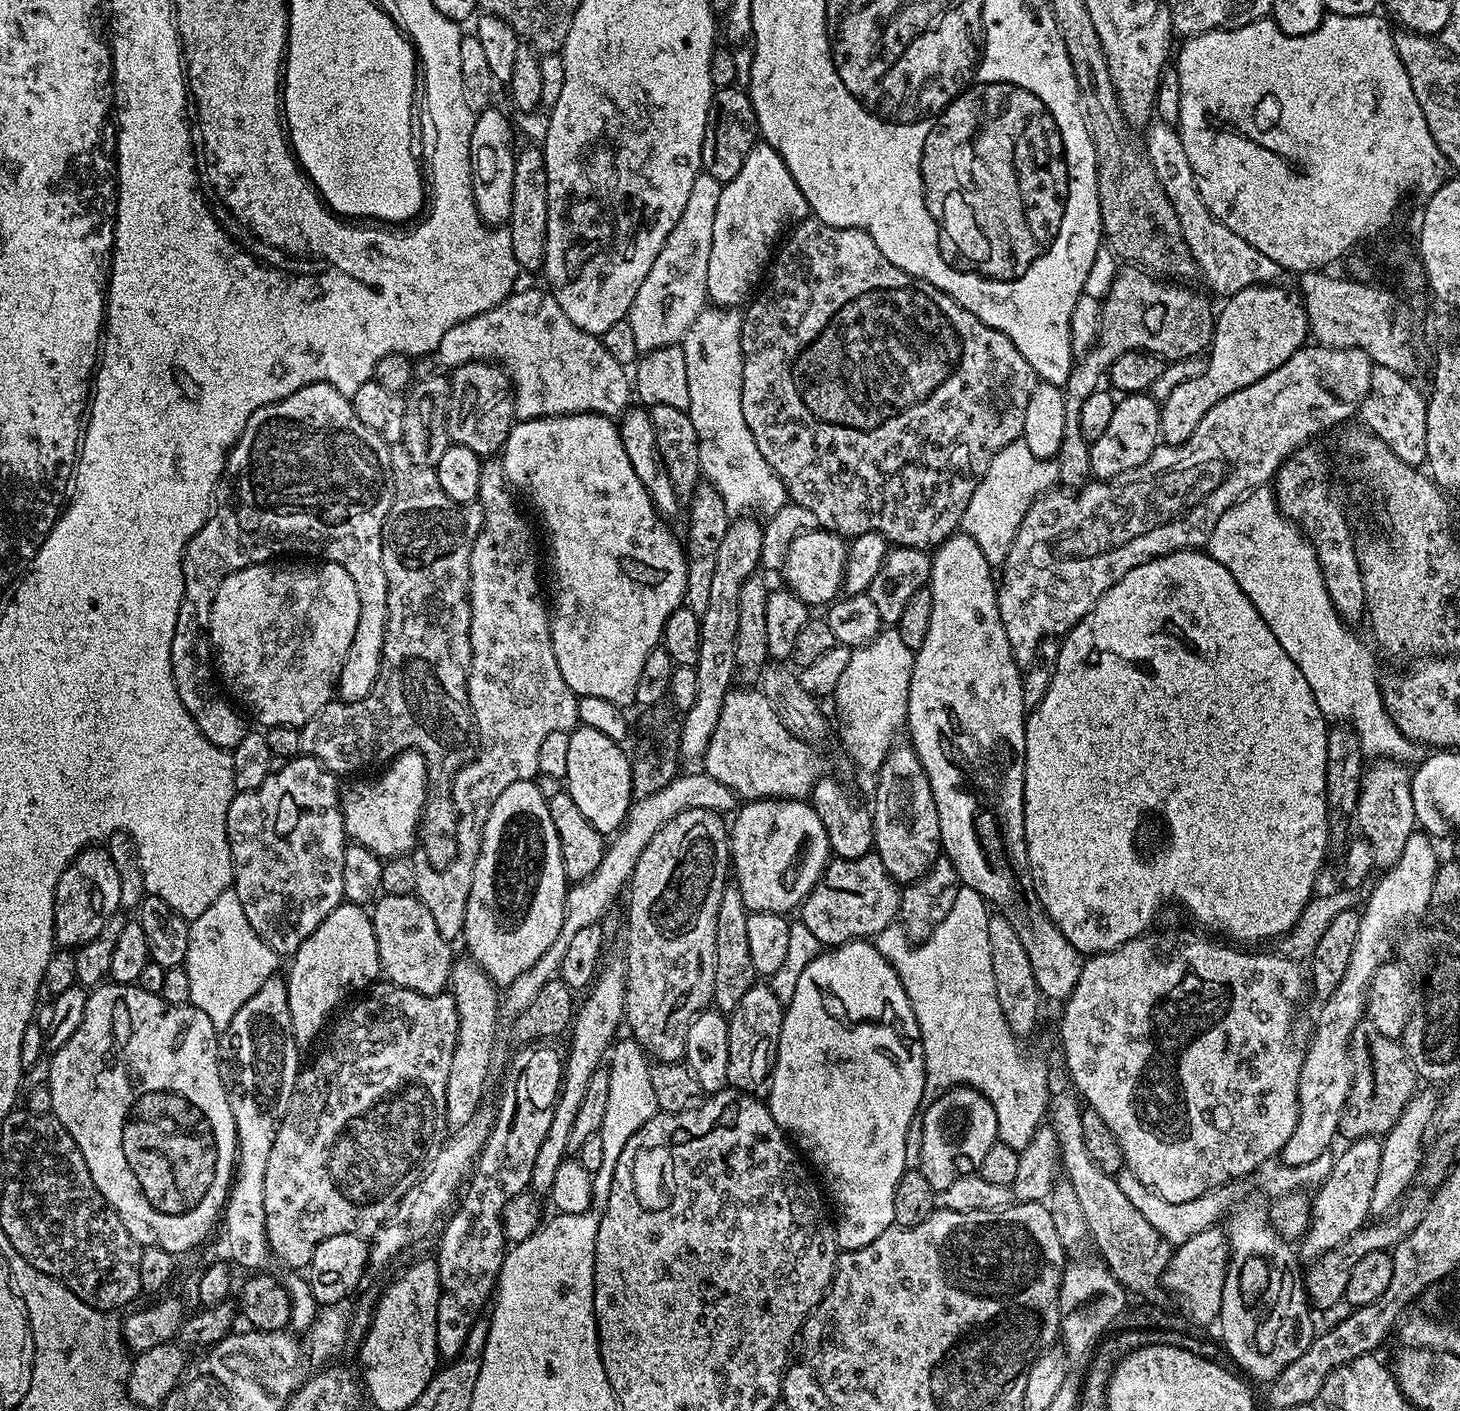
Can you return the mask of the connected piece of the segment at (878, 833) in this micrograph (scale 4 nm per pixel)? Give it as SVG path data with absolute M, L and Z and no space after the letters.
M894 746L886 754L880 771L875 773L876 805L871 805L872 829L874 830L874 855L882 858L882 866L893 876L896 883L903 886L913 884L942 855L940 827L938 826L938 806L934 806L934 790L930 790L930 778L922 770L922 762L911 746Z

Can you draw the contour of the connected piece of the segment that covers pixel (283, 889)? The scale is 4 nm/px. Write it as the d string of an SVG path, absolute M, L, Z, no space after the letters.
M301 754L293 756L278 773L268 773L266 782L262 782L262 786L258 786L249 792L237 792L235 798L230 802L230 810L226 818L226 830L228 831L230 854L232 855L232 882L238 898L242 902L242 910L246 910L246 918L250 918L250 926L254 926L258 938L262 938L262 942L266 942L266 946L270 946L278 954L296 953L298 946L302 946L302 942L306 942L306 938L310 938L310 934L314 934L314 930L318 930L318 926L322 926L324 919L344 900L342 858L344 857L346 837L344 834L344 815L340 809L342 788L341 785L336 785L336 780L338 780L337 773L322 767L313 756Z

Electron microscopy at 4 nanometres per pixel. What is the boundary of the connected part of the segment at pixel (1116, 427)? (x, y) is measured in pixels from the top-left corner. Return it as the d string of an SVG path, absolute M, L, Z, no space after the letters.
M1129 392L1121 395L1102 438L1091 441L1091 475L1098 480L1109 480L1142 466L1161 443L1159 414L1160 404L1154 395L1148 392Z

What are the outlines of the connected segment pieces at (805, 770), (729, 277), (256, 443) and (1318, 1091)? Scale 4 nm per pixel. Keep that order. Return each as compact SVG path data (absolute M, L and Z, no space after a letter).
M736 686L726 694L726 702L722 702L722 714L718 726L714 726L714 734L710 734L702 770L724 786L730 786L744 802L804 800L811 797L812 787L826 772L823 758L812 748L815 747L809 741L799 740L782 726L763 692Z
M757 142L750 154L746 154L742 170L720 189L718 211L714 214L714 246L710 246L710 266L706 270L708 300L729 310L743 305L757 291L774 259L778 241L809 216L806 198L798 190L794 174L786 170L786 162L782 162L778 150Z
M329 384L302 386L302 390L294 390L294 394L286 398L254 410L250 422L246 422L246 430L242 430L224 465L222 484L228 487L228 493L221 504L219 501L213 507L202 530L194 534L184 551L184 597L178 610L178 626L174 626L174 642L170 642L170 666L174 686L178 686L178 698L182 698L182 706L186 706L198 730L202 730L204 737L214 746L225 750L236 748L250 731L249 725L244 725L245 717L236 713L237 705L221 691L214 679L210 614L218 586L222 586L224 577L231 572L246 566L269 563L273 558L283 557L280 556L283 552L317 552L320 555L317 557L327 563L342 566L346 574L354 578L354 586L358 586L360 605L354 642L350 642L346 662L342 662L338 681L339 699L347 704L364 700L380 677L388 617L386 570L382 570L382 538L384 523L394 498L389 447L381 436L366 426L366 422L362 422L362 418L358 418L351 399Z
M1412 832L1403 847L1402 856L1383 873L1385 876L1380 881L1377 879L1371 885L1371 892L1362 905L1358 938L1350 954L1350 963L1346 966L1346 975L1342 977L1342 982L1338 982L1334 994L1319 1005L1316 1029L1312 1036L1310 1032L1310 1041L1306 1046L1298 1078L1298 1126L1294 1126L1294 1134L1290 1134L1290 1142L1286 1142L1282 1153L1283 1163L1290 1167L1314 1161L1332 1148L1332 1139L1337 1139L1342 1110L1352 1085L1350 1042L1354 1026L1358 1026L1358 1022L1366 1016L1370 978L1374 978L1374 970L1378 970L1378 966L1393 959L1398 941L1406 930L1403 928L1410 924L1417 925L1428 903L1431 905L1434 900L1432 887L1441 861L1436 860L1436 848L1432 843L1433 837L1427 832Z

